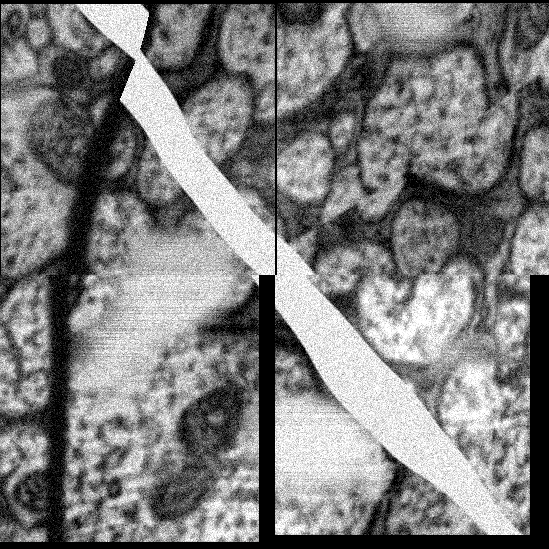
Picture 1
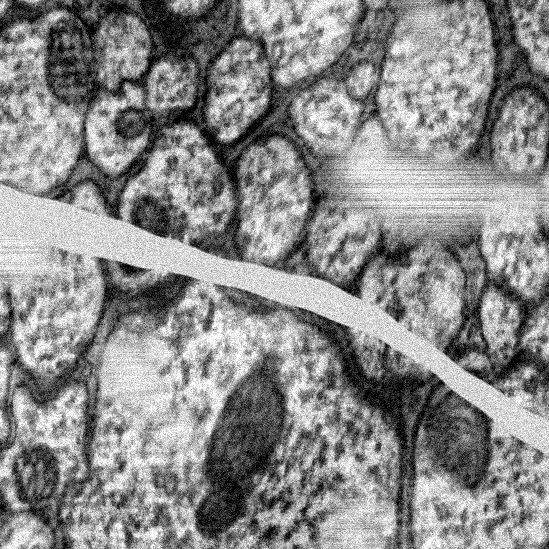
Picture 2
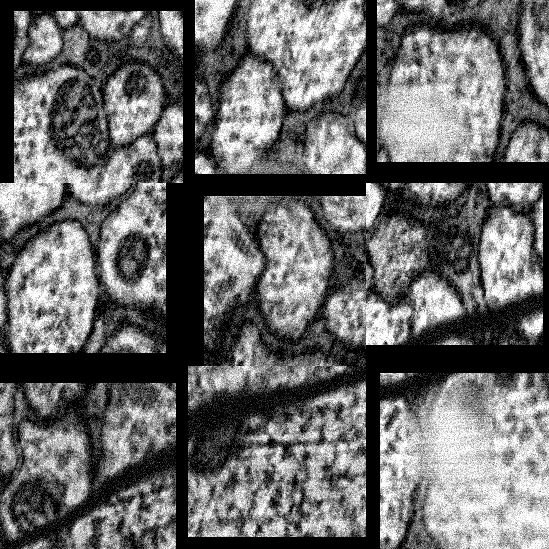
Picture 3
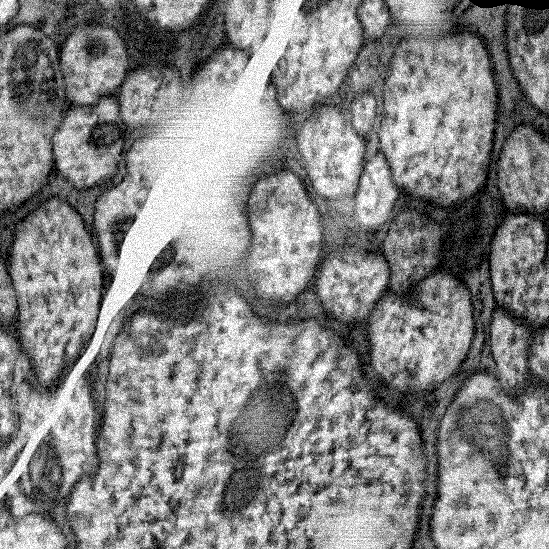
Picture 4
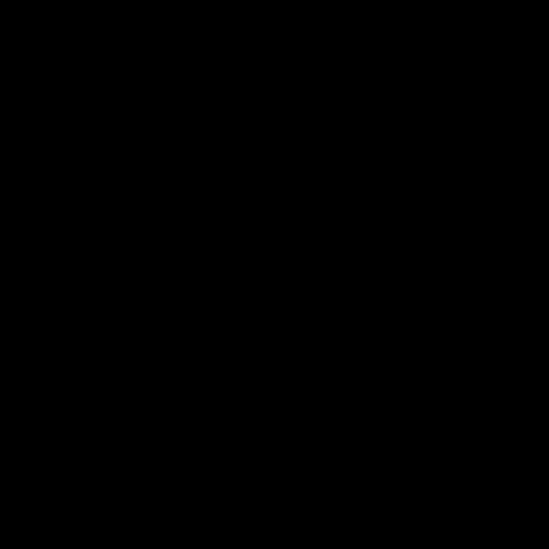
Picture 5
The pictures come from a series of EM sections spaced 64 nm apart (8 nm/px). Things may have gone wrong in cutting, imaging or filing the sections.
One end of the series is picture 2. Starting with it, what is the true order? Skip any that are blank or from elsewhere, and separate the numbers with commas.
2, 4, 3, 1

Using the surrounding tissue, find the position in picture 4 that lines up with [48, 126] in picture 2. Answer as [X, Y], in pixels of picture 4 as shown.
[14, 136]

